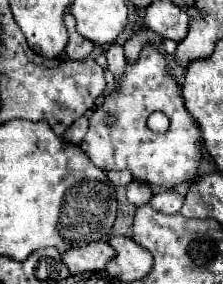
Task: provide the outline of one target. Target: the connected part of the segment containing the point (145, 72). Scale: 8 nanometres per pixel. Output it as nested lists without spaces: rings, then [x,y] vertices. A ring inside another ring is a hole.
[[[146,44],[144,50],[140,52],[138,62],[126,66],[126,74],[124,74],[120,86],[106,98],[104,106],[92,114],[88,134],[82,140],[80,148],[92,160],[92,164],[98,166],[100,170],[130,170],[136,180],[142,180],[156,188],[178,188],[180,184],[186,184],[196,176],[200,158],[202,158],[200,128],[192,120],[190,112],[184,108],[184,102],[178,94],[178,84],[166,74],[166,58],[162,52],[156,52],[150,44]],[[156,110],[168,114],[168,118],[170,118],[170,128],[164,134],[156,134],[146,126],[148,116]],[[108,116],[114,118],[112,124],[108,124]]]

